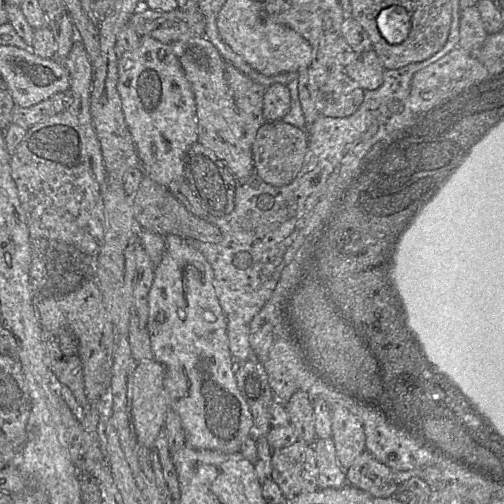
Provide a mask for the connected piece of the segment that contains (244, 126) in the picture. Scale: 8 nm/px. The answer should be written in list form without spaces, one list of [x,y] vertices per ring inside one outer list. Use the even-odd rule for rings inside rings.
[[[205,36],[179,39],[171,43],[182,70],[191,85],[196,104],[197,142],[214,152],[234,178],[245,181],[253,173],[251,147],[258,129],[266,122],[263,117],[263,93],[266,88],[253,82],[231,64],[224,61],[215,46]]]

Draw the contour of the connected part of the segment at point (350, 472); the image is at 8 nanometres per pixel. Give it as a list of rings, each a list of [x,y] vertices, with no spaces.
[[[367,450],[346,470],[346,479],[347,484],[378,498],[394,496],[398,486],[394,471],[377,461]]]

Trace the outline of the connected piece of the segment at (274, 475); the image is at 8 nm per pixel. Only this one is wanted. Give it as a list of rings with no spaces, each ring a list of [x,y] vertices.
[[[298,440],[293,445],[274,449],[271,458],[271,479],[281,488],[286,498],[317,490],[318,467],[313,446]]]

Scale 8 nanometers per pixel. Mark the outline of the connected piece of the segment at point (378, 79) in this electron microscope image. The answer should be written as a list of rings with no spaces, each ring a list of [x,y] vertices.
[[[372,49],[354,52],[351,60],[342,68],[364,91],[375,90],[382,83],[384,68]]]

